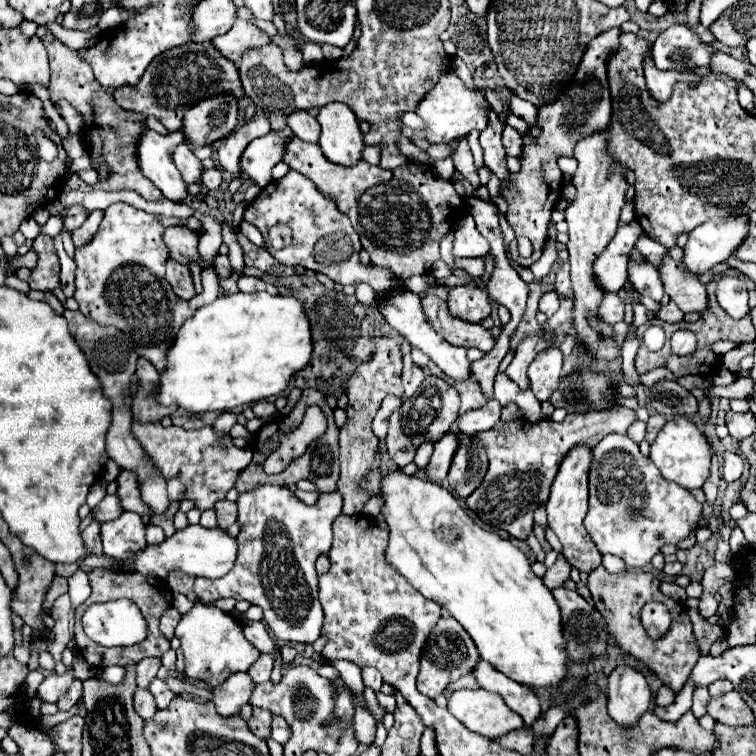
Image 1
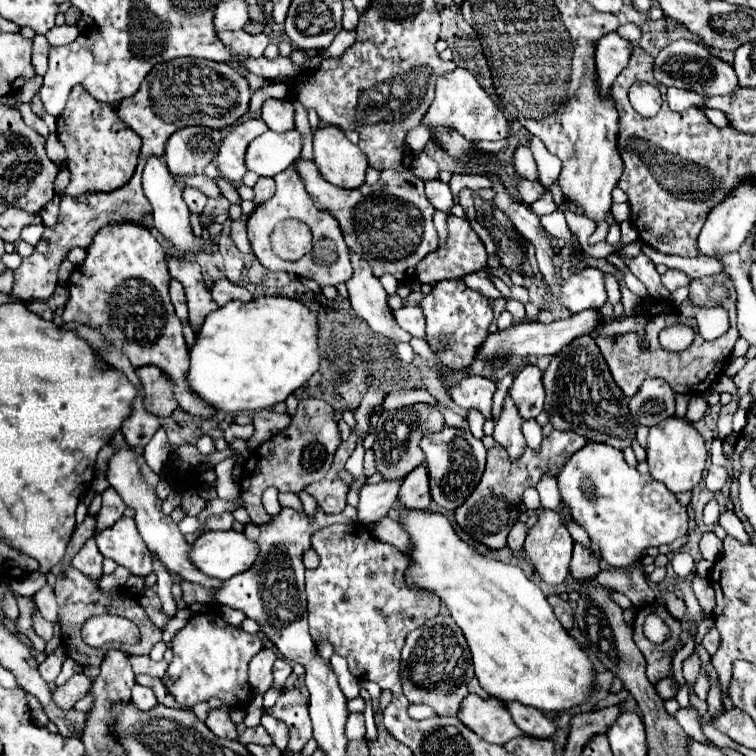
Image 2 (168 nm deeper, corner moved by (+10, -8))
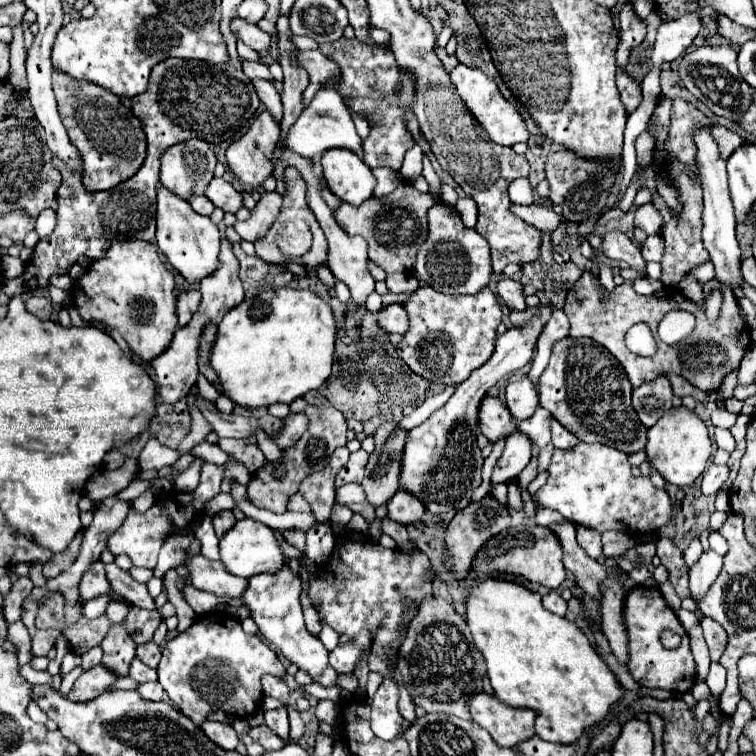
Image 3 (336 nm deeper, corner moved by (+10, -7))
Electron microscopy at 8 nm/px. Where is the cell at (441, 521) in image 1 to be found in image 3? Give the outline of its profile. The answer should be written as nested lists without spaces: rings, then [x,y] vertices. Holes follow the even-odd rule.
[[[486,579],[472,587],[466,609],[468,627],[484,655],[496,697],[510,707],[536,711],[538,737],[572,745],[622,701],[622,687],[614,671],[592,649],[576,623],[542,607],[540,593],[532,593],[514,581]],[[542,715],[548,715],[548,719]],[[554,717],[568,721],[552,721]]]

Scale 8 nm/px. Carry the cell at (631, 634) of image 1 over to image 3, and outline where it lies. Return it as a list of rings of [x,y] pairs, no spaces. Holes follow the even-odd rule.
[[[578,523],[576,525],[576,537],[578,537],[580,547],[584,547],[584,551],[592,559],[598,559],[602,555],[602,541],[600,541],[600,533],[598,531],[592,531],[590,527]]]

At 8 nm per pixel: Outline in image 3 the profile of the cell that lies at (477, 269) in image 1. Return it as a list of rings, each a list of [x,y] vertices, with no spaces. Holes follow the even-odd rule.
[[[502,279],[496,285],[498,297],[508,305],[508,309],[524,311],[526,309],[526,297],[524,297],[524,285],[514,279]]]

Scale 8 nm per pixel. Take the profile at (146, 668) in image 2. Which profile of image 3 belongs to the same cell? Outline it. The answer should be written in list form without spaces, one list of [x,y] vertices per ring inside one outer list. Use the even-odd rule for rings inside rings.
[[[150,641],[150,643],[144,643],[144,645],[138,645],[138,651],[136,655],[142,659],[142,663],[146,663],[148,667],[156,669],[158,663],[160,663],[160,657],[162,657],[162,649],[158,643]]]

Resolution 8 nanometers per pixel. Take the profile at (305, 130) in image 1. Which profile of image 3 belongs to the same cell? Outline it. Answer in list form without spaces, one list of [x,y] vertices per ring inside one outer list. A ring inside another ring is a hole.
[[[252,79],[252,85],[254,85],[260,101],[266,105],[266,109],[274,115],[276,121],[280,121],[280,117],[282,117],[282,103],[280,103],[280,95],[274,89],[274,85],[270,81],[264,81],[264,79]]]

